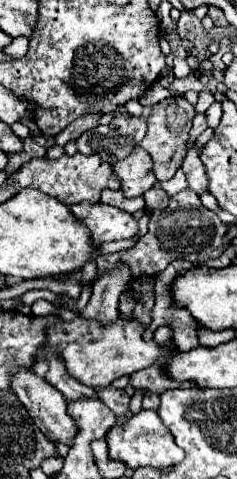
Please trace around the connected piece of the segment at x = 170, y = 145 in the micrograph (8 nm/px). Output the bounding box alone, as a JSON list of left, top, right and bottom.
[139,98,195,180]

